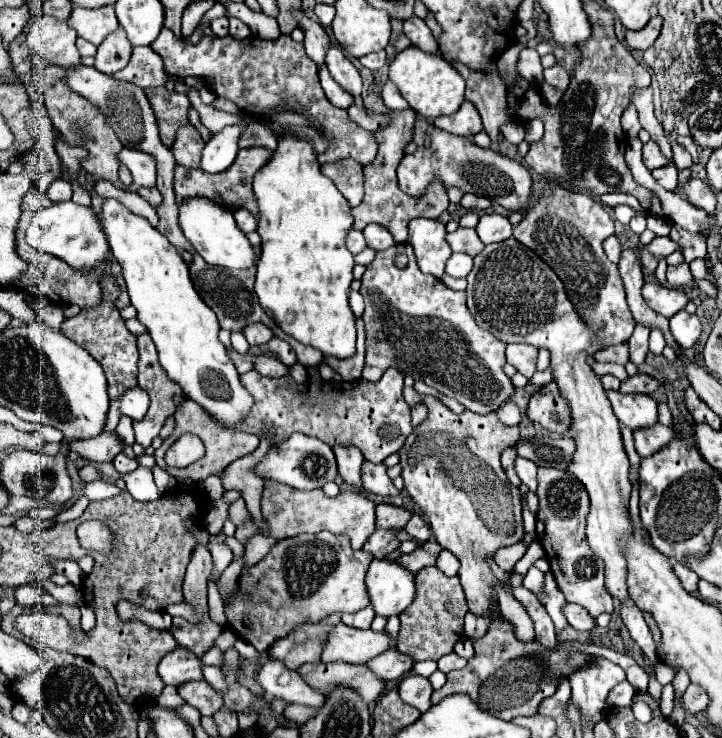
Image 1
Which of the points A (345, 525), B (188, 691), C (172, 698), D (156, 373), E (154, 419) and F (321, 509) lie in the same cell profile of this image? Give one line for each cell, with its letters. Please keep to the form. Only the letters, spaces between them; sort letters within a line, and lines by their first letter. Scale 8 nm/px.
A F
B
C
D E

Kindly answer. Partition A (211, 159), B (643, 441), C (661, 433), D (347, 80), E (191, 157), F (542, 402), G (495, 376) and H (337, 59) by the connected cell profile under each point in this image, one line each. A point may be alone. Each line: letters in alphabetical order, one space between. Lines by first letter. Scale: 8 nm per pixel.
A
B C
D H
E
F
G

